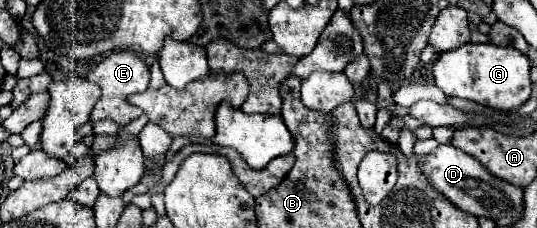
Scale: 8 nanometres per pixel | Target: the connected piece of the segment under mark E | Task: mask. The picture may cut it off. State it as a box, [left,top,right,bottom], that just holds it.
[87,50,149,124]

